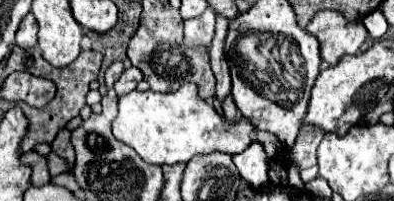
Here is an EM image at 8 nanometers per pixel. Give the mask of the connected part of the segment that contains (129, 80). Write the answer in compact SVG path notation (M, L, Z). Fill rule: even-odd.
M127 66L127 68L123 70L123 74L119 76L119 80L115 82L115 92L121 96L121 94L127 94L127 92L135 90L135 86L137 86L139 80L143 80L141 70L135 68L135 66Z

